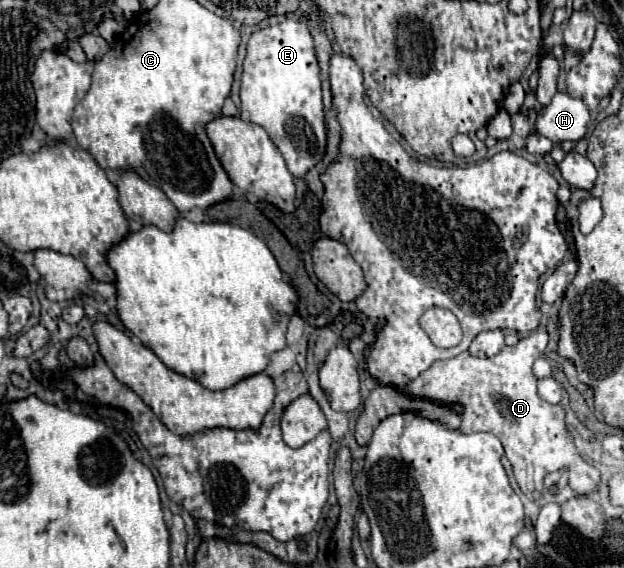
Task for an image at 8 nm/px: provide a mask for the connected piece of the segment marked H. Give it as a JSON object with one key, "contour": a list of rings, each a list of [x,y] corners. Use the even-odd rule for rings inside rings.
{"contour":[[[555,93],[551,103],[535,117],[537,133],[553,143],[579,141],[587,131],[587,123],[589,109],[583,105],[583,101],[575,101],[567,93]]]}

